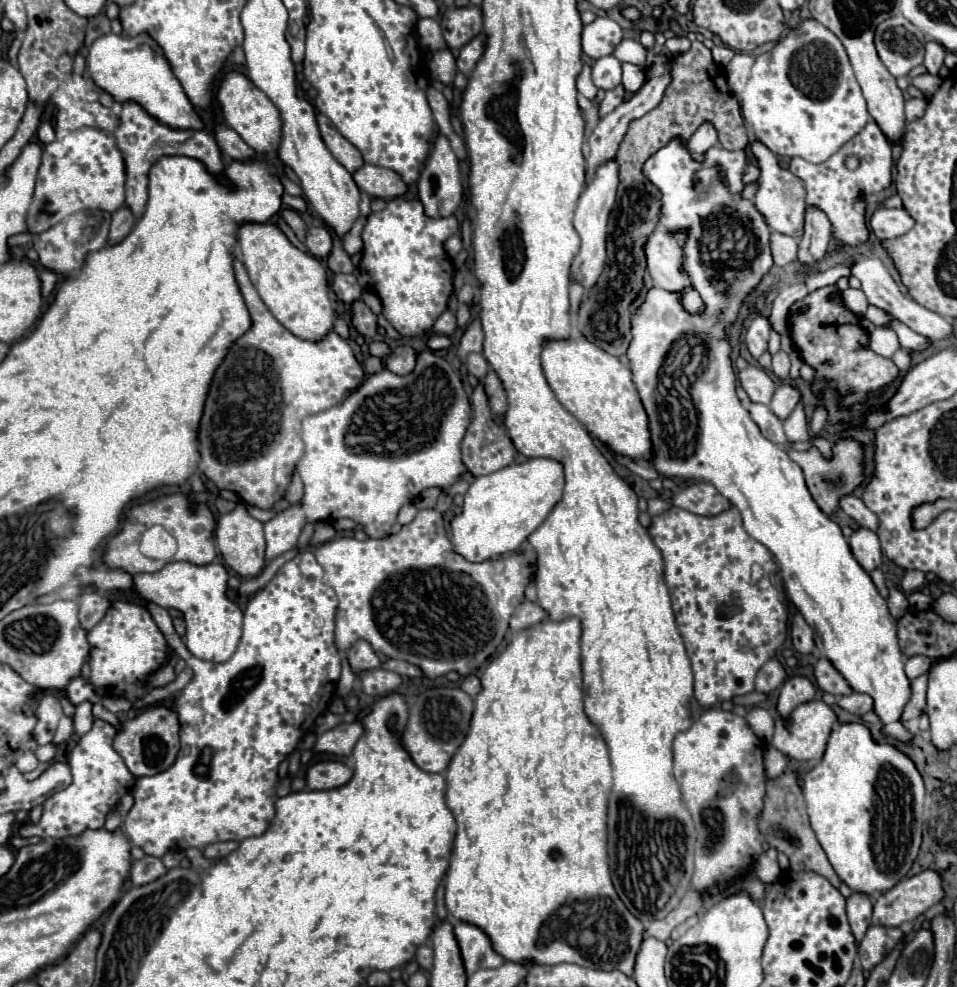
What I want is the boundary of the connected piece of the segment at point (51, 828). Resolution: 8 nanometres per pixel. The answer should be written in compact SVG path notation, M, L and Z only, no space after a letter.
M95 721L93 729L85 733L67 753L67 761L71 767L73 781L65 789L53 793L43 803L43 815L37 825L21 825L21 837L67 837L81 835L85 829L101 829L105 823L105 815L119 803L123 795L127 795L135 785L135 775L127 769L123 757L113 749L115 727L105 721Z

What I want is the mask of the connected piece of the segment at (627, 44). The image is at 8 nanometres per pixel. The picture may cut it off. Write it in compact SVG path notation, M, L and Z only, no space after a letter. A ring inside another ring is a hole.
M623 39L615 49L613 49L613 57L617 57L619 61L627 61L627 63L635 63L639 67L645 65L645 57L647 51L639 41L633 39Z

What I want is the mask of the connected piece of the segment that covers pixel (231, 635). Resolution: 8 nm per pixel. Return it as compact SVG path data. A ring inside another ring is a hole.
M187 561L167 563L157 573L139 573L133 575L131 591L143 601L155 603L167 609L179 609L187 621L185 647L205 661L227 661L241 639L241 609L227 599L227 571L215 561L209 565L193 565Z

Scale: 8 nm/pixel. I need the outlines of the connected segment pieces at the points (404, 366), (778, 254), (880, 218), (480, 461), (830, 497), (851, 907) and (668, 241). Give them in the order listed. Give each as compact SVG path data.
M401 345L401 347L391 349L391 353L385 357L385 367L387 367L391 373L407 375L407 373L413 371L415 361L417 361L417 351L415 351L413 347Z
M777 231L771 233L771 251L773 251L775 265L787 265L787 263L795 261L797 249L799 249L799 241L795 237L789 237L789 235L783 235Z
M881 207L871 215L869 227L879 239L893 239L905 235L913 227L913 219L909 217L909 213L905 213L905 209Z
M479 383L473 389L471 405L473 405L473 421L463 439L463 463L467 465L467 469L473 475L489 475L515 461L515 447L513 447L513 441L509 439L507 431L493 419L489 403L487 403L487 395L483 391L483 383Z
M847 437L847 439L839 439L833 443L831 447L831 459L825 459L817 447L809 447L807 451L795 451L789 449L789 457L803 469L805 475L805 483L807 489L811 493L811 497L815 499L815 503L819 505L819 509L827 515L835 513L839 499L845 495L853 495L855 489L863 483L865 475L863 475L863 459L865 459L865 451L863 451L863 443Z
M853 893L847 899L847 917L849 917L849 925L855 937L855 943L859 945L865 931L871 925L871 901L867 895L861 893Z
M655 227L655 231L647 237L647 241L643 245L643 251L647 257L647 271L657 287L663 287L669 291L681 289L681 293L685 293L683 305L685 305L685 309L689 309L689 313L701 313L701 297L697 297L697 291L693 289L693 285L689 285L689 277L685 277L685 273L681 273L681 261L683 261L681 245L683 243L685 243L685 233L665 233L665 229Z

